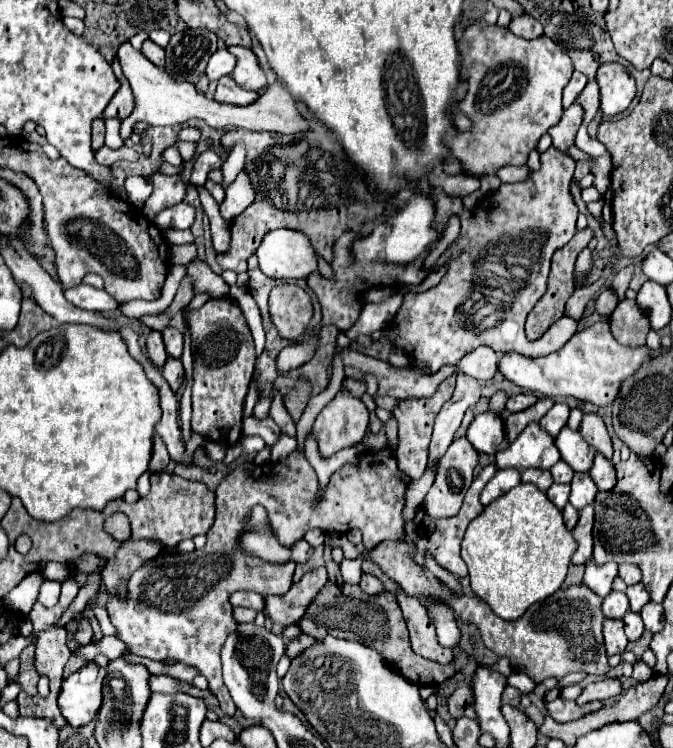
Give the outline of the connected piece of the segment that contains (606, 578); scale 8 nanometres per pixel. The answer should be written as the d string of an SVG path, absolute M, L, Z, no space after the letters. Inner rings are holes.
M588 564L582 584L596 592L600 598L608 596L612 590L612 580L618 576L618 564Z

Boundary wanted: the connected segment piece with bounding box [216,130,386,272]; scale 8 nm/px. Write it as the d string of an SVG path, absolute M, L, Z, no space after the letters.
M248 130L224 132L222 148L226 152L230 152L236 142L244 142L246 146L244 170L250 176L256 198L230 222L230 248L224 256L216 254L224 270L246 272L246 260L256 252L262 236L276 228L304 232L314 250L330 262L332 244L342 232L358 230L386 208L384 202L370 198L364 176L346 160L342 146L336 144L326 130L308 130L304 138Z

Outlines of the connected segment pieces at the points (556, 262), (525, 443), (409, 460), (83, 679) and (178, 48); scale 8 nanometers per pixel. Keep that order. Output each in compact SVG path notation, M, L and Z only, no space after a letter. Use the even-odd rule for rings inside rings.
M584 228L584 230L576 232L576 236L574 236L564 248L560 248L560 252L554 252L554 256L552 256L552 270L550 270L550 278L548 278L548 290L546 290L546 294L538 300L538 304L532 308L532 312L528 314L528 320L526 320L526 336L528 336L528 338L532 338L532 340L540 338L540 336L548 330L548 326L550 326L552 322L556 322L558 318L564 316L564 304L566 304L566 300L572 296L572 292L576 290L574 278L572 278L574 264L576 264L576 256L580 254L582 248L588 246L588 242L592 240L592 236L594 236L594 232L592 232L590 228Z
M528 424L524 432L506 448L496 454L498 468L552 468L560 460L554 438L548 436L538 424Z
M450 376L446 378L436 394L432 398L408 398L408 400L402 400L396 410L392 412L394 418L398 420L398 438L400 438L400 444L398 444L398 450L396 450L396 460L398 460L398 468L410 476L412 480L418 480L424 470L426 470L426 462L428 462L428 444L430 444L430 436L432 436L432 426L434 426L434 420L436 420L436 412L440 412L442 404L448 402L452 398L452 392L454 392L454 386L456 386L456 376Z
M96 662L84 664L78 672L68 676L58 696L58 706L70 726L78 728L92 722L102 704L102 682L106 670Z
M182 30L172 34L166 46L166 72L176 80L194 84L204 94L208 88L204 70L216 52L216 40L216 34L210 30Z

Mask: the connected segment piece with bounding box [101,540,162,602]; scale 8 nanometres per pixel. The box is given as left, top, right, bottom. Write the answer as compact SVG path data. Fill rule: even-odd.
M128 540L116 551L109 564L101 572L102 582L109 594L117 594L121 602L126 600L126 585L132 573L140 568L140 564L156 558L162 546L158 542L148 540Z

